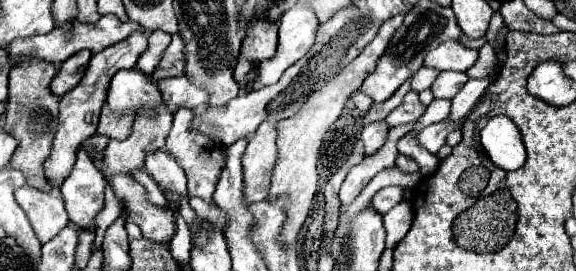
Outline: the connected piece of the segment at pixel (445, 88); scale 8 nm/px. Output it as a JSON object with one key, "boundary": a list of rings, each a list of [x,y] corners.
{"boundary":[[[442,71],[438,79],[432,85],[432,93],[436,99],[454,99],[454,95],[460,91],[460,87],[468,81],[466,73],[458,71]]]}

